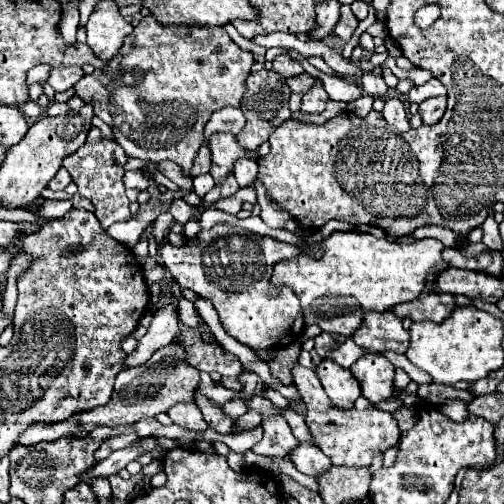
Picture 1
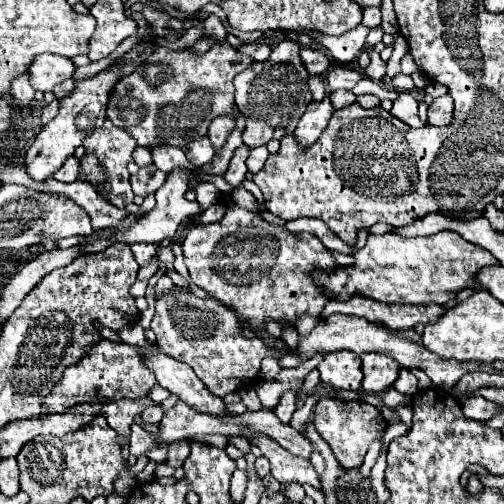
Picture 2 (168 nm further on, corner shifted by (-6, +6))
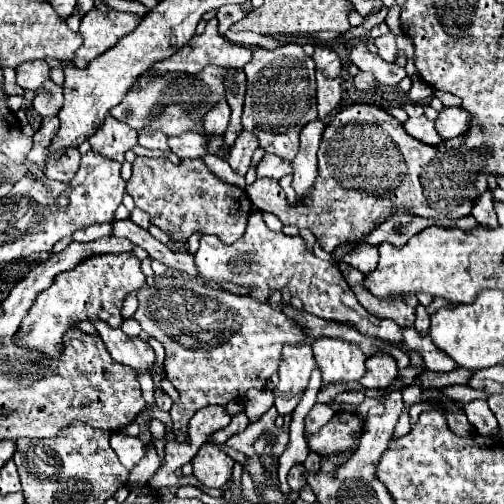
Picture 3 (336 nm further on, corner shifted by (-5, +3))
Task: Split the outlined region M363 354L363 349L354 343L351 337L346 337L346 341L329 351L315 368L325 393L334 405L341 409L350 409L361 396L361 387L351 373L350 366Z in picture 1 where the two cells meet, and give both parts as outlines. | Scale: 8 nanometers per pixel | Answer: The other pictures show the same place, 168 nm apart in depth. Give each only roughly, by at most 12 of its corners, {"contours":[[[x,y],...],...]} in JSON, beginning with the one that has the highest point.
{"contours":[[[351,337],[329,351],[324,359],[333,359],[350,369],[363,349]],[[333,359],[315,372],[337,407],[350,409],[361,387],[350,369]]]}

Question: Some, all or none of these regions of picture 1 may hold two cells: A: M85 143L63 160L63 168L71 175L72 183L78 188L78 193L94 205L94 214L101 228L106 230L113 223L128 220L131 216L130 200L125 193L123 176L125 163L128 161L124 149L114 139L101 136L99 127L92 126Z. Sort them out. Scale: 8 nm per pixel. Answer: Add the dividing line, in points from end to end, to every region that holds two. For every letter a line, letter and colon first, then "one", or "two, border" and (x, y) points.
A: one

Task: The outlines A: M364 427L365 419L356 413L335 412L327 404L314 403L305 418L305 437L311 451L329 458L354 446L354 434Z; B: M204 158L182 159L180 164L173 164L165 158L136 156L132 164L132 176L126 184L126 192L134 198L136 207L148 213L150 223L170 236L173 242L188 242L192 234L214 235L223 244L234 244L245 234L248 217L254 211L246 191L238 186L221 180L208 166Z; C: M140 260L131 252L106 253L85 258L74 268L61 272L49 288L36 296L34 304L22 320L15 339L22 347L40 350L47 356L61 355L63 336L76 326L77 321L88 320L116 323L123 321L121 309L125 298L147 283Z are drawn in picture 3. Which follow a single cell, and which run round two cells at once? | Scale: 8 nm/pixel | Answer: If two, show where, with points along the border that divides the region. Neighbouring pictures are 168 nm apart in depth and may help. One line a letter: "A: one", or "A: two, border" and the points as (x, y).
A: two, border (335, 412), (316, 431), (306, 434)
B: one
C: one

